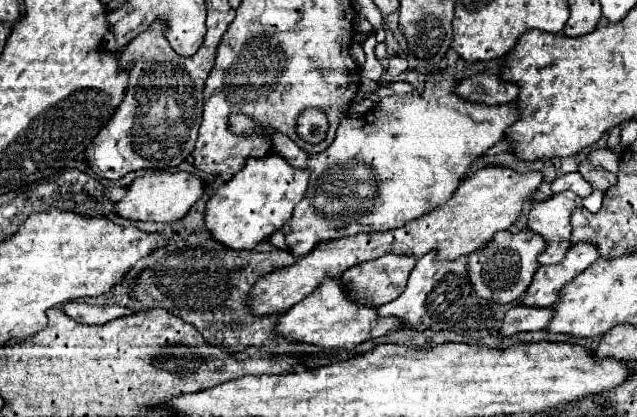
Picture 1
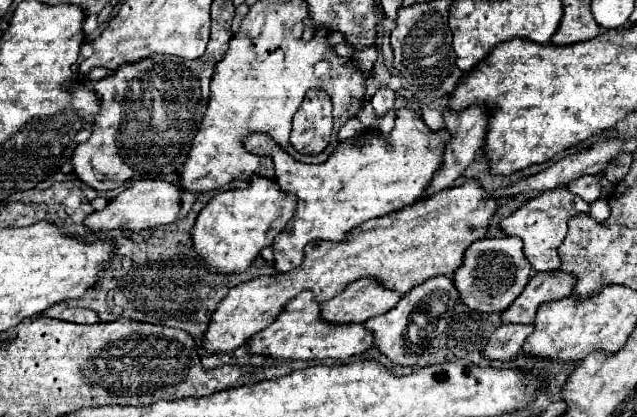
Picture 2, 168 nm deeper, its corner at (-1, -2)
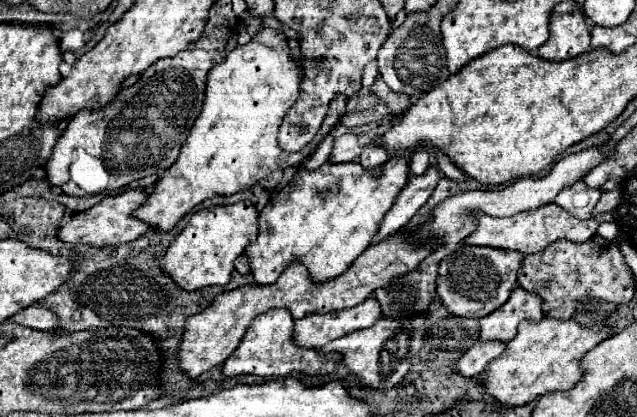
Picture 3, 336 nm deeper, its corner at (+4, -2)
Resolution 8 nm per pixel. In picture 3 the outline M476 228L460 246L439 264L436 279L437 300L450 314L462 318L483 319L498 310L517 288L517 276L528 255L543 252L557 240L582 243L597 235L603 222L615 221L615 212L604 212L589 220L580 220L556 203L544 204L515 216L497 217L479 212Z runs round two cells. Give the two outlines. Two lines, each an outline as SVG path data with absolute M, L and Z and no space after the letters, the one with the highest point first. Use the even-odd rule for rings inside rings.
M556 203L544 204L531 211L519 212L515 216L497 217L479 212L475 215L476 228L460 243L460 246L484 246L501 251L518 251L526 258L528 255L543 252L550 244L557 240L568 240L582 243L597 235L598 228L603 222L615 221L615 212L604 212L589 220L580 220L563 210Z
M458 246L439 264L436 279L437 300L453 316L483 319L503 306L511 292L517 288L517 276L525 258L518 251L501 251L484 246Z

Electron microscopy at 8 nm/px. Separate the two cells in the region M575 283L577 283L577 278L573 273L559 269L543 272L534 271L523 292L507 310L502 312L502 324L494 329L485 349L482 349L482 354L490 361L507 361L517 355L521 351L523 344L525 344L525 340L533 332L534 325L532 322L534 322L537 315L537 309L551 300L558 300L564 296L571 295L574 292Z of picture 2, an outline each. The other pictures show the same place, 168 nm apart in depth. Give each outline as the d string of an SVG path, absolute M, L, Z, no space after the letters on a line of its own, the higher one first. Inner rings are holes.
M562 270L533 272L527 286L517 299L502 312L502 323L530 324L537 309L551 300L558 300L574 292L575 274Z
M502 323L489 337L482 354L492 360L507 361L521 351L525 340L532 334L534 325Z

